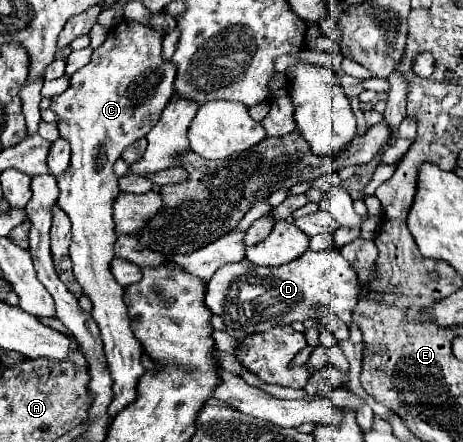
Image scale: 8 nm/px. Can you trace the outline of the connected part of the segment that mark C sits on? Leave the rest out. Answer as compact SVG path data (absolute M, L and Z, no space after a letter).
M123 19L113 31L109 31L105 43L97 47L91 55L91 61L81 67L77 73L71 77L71 85L65 93L59 97L53 97L51 109L59 117L59 133L63 139L69 141L71 145L71 165L65 175L57 179L59 185L59 199L57 205L67 213L71 219L71 247L69 247L69 257L73 261L73 273L75 281L81 285L83 293L91 299L93 303L93 319L99 325L101 339L105 345L105 357L111 369L113 377L113 401L109 405L109 417L113 417L117 411L127 407L135 399L135 385L137 379L145 373L145 367L141 365L141 343L133 337L131 327L129 327L129 317L127 317L127 307L123 303L123 287L113 281L113 275L109 271L109 263L113 259L113 243L117 239L115 235L115 223L113 223L113 201L119 195L119 177L113 173L113 163L121 157L123 149L137 139L145 137L151 127L157 123L163 107L171 101L173 97L173 81L175 81L175 65L171 61L161 59L161 37L157 31L149 29L143 23Z

